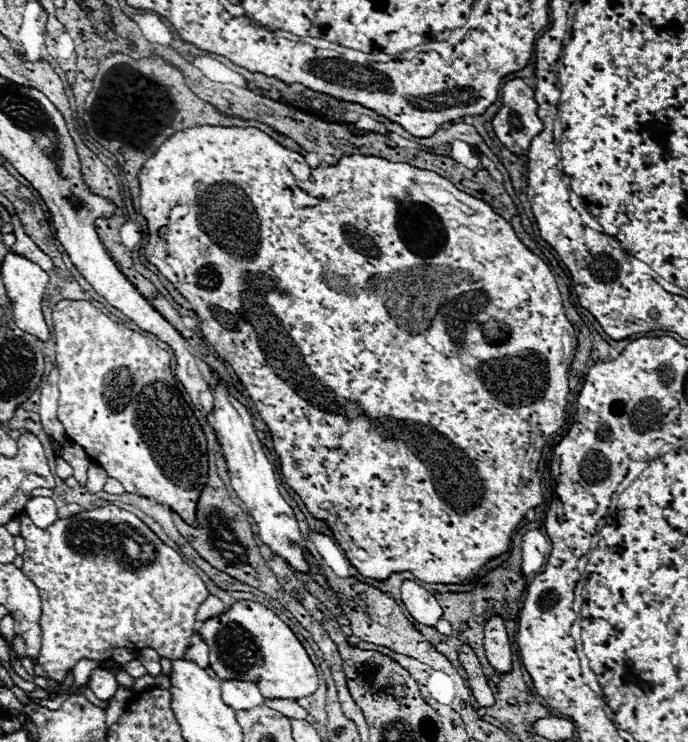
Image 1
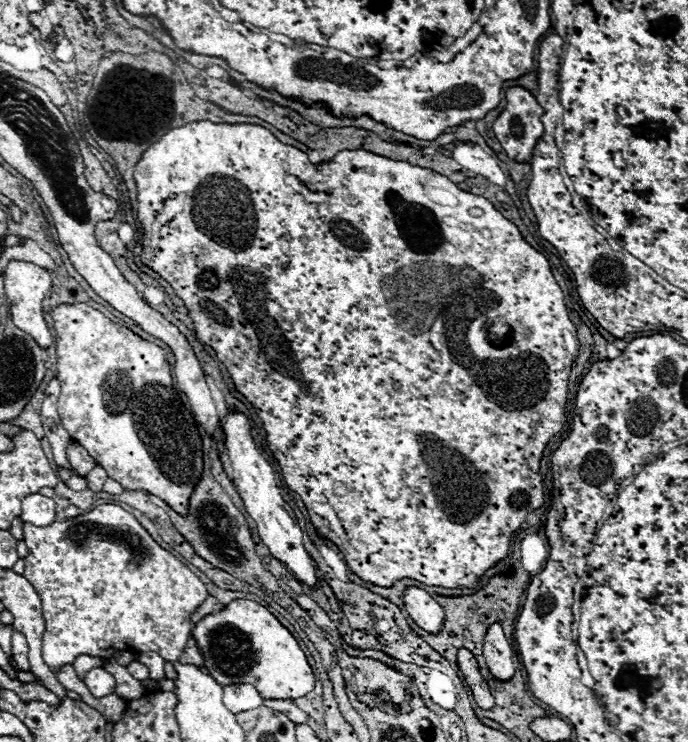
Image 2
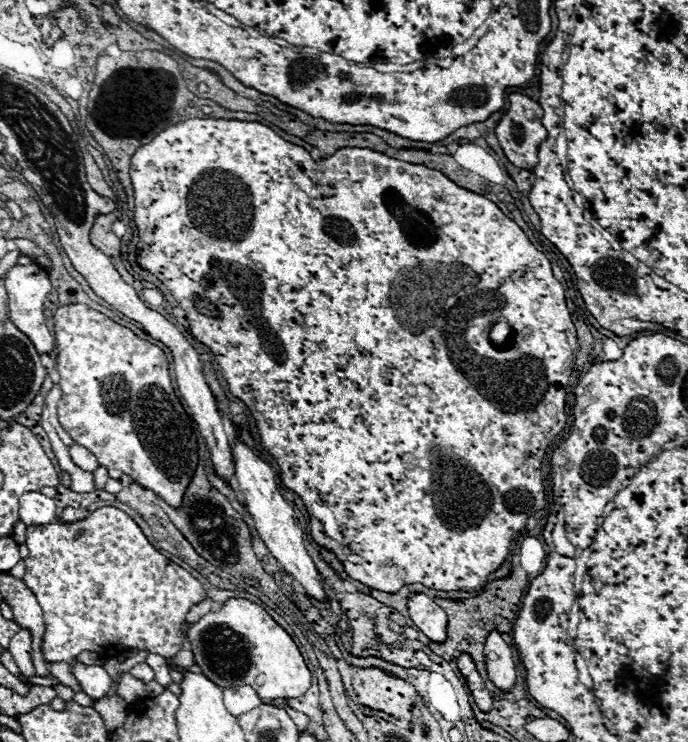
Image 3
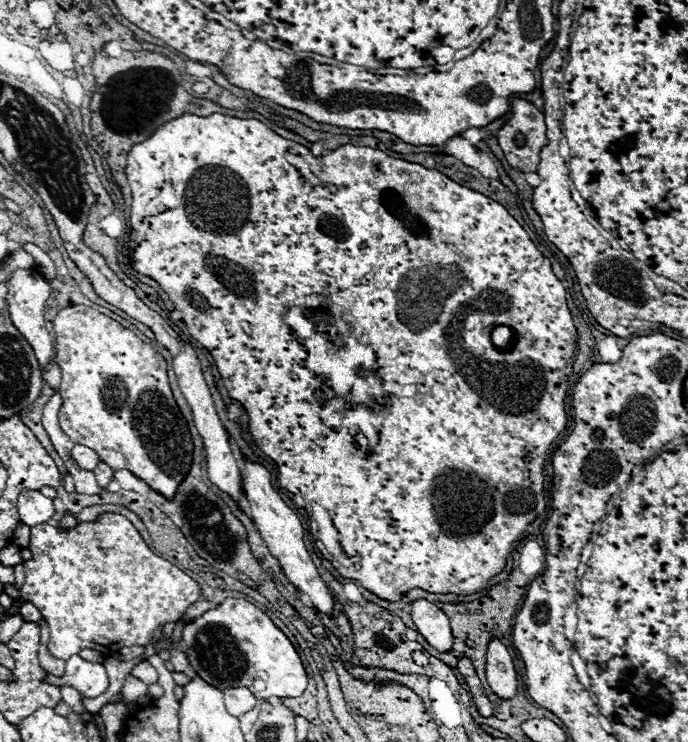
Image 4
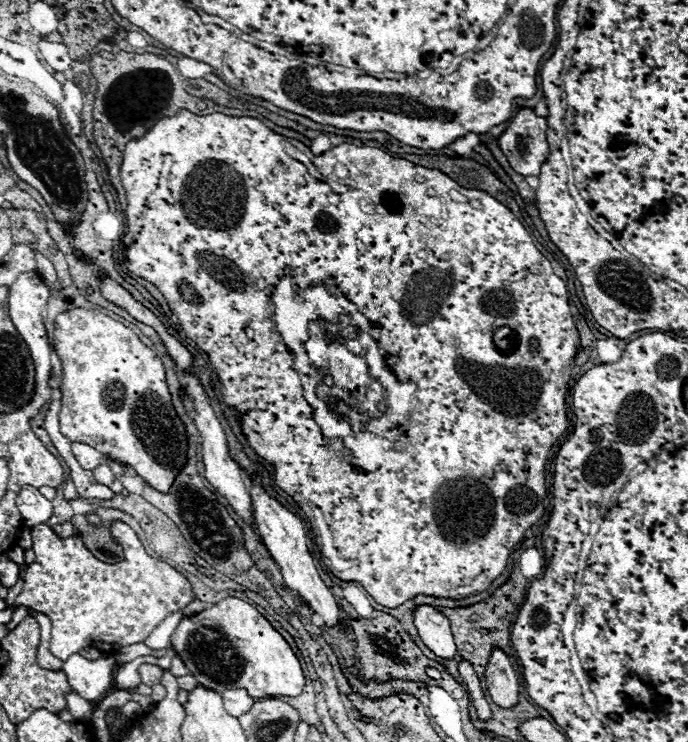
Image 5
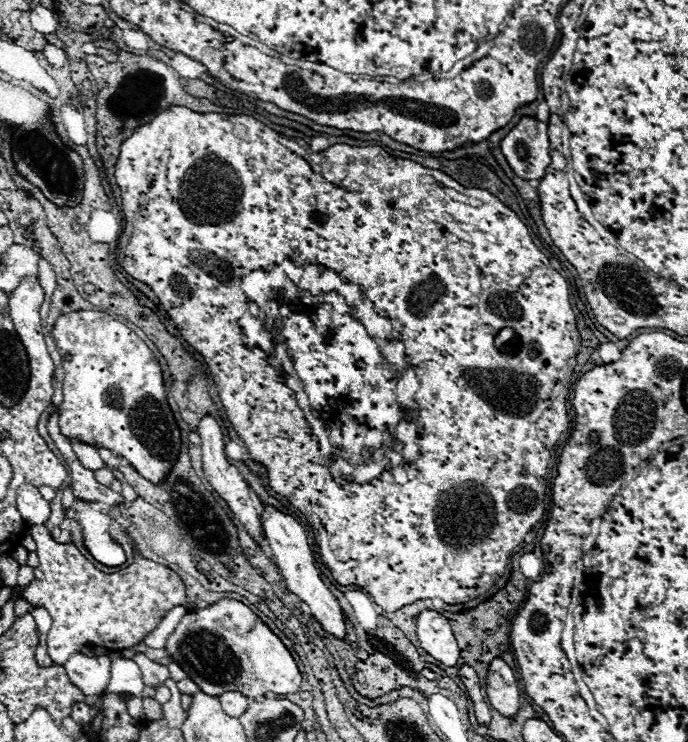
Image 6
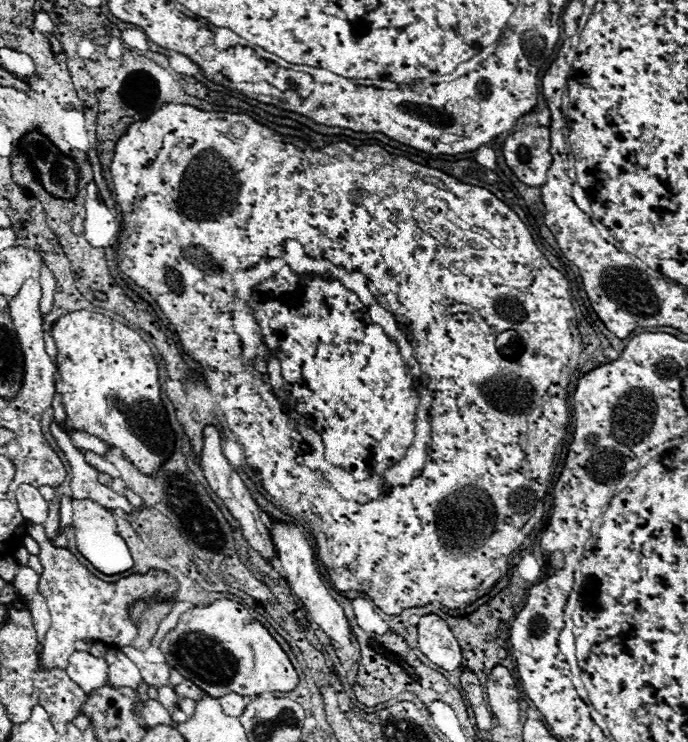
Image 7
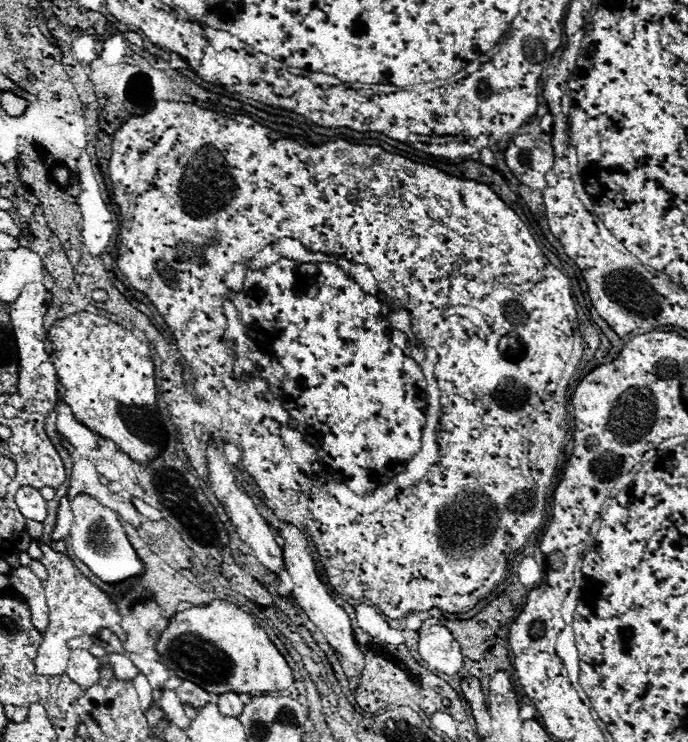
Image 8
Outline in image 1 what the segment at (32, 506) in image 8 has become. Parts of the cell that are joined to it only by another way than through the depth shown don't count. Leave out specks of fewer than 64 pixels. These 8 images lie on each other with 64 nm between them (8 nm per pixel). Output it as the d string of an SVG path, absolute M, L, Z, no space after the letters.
M42 496L30 498L28 504L24 506L24 510L38 528L48 528L52 522L58 520L56 504L52 498L42 498Z

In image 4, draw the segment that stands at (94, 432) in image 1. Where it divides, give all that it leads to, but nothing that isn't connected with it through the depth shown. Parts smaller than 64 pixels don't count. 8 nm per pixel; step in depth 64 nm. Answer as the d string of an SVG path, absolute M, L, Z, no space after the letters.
M82 304L68 306L54 316L54 338L56 358L62 370L62 384L58 388L62 394L62 406L58 412L60 428L64 428L74 444L92 448L100 462L106 462L114 472L126 468L152 490L172 500L190 472L194 444L188 422L172 396L164 356L150 344L142 342L132 330Z

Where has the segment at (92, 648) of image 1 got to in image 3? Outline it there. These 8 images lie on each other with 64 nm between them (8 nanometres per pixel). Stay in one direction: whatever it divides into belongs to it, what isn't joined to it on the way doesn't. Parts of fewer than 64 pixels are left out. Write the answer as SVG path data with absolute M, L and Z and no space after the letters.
M104 506L104 508L94 510L88 518L82 518L82 520L76 520L76 522L64 522L64 524L54 522L54 524L46 524L46 526L40 526L40 528L26 526L26 546L30 550L30 556L24 558L24 562L26 562L24 582L28 584L28 588L32 588L32 592L36 592L38 602L40 602L42 612L44 612L46 634L44 634L42 654L44 654L46 662L70 662L80 652L96 652L96 654L103 657L106 655L113 656L127 648L146 650L146 652L160 654L162 658L174 658L182 650L182 644L186 640L186 632L182 630L182 624L186 624L188 610L206 598L206 590L202 588L202 584L190 572L186 572L182 566L170 562L164 554L160 554L148 542L148 538L140 530L140 526L126 512L122 512L114 506Z

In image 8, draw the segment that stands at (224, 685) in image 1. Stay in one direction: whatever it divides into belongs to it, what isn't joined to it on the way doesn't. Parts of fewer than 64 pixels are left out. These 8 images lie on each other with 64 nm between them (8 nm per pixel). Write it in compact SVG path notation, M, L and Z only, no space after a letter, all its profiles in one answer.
M228 692L228 694L220 694L218 696L218 708L224 716L240 716L240 712L244 710L244 702L240 700L238 694Z

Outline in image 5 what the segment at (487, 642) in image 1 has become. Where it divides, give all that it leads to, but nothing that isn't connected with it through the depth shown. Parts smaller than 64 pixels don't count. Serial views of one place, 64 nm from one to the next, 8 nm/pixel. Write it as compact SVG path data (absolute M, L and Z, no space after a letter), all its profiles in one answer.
M494 648L488 658L486 686L490 698L496 704L510 708L518 702L518 690L520 690L518 676L510 664L510 658L500 648Z

